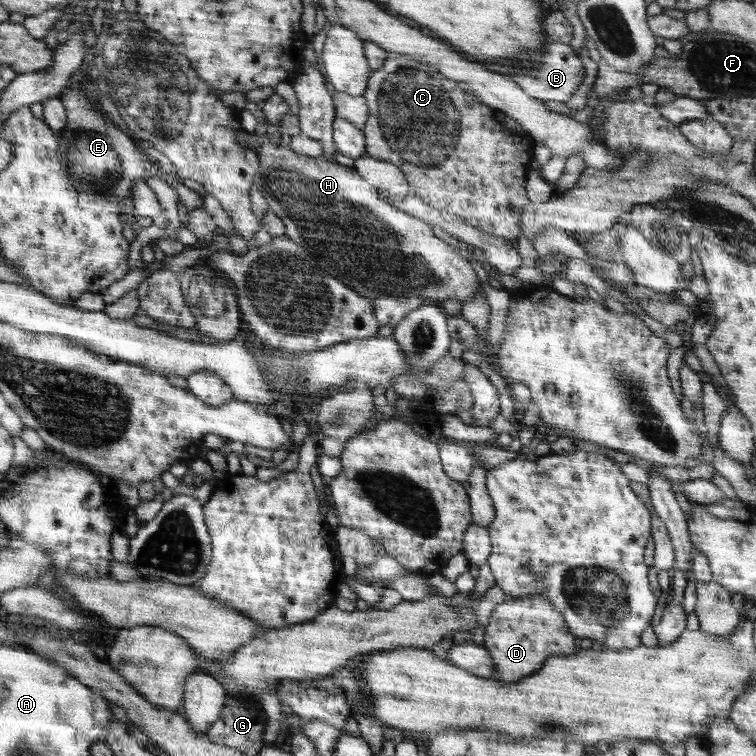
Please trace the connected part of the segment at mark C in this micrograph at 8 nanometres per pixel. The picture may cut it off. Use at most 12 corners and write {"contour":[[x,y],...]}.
{"contour":[[415,56],[363,95],[365,152],[515,240],[532,136]]}

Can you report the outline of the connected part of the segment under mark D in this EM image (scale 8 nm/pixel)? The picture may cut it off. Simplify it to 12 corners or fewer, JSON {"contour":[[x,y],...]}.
{"contour":[[544,595],[496,606],[482,642],[488,680],[514,683],[574,653]]}

